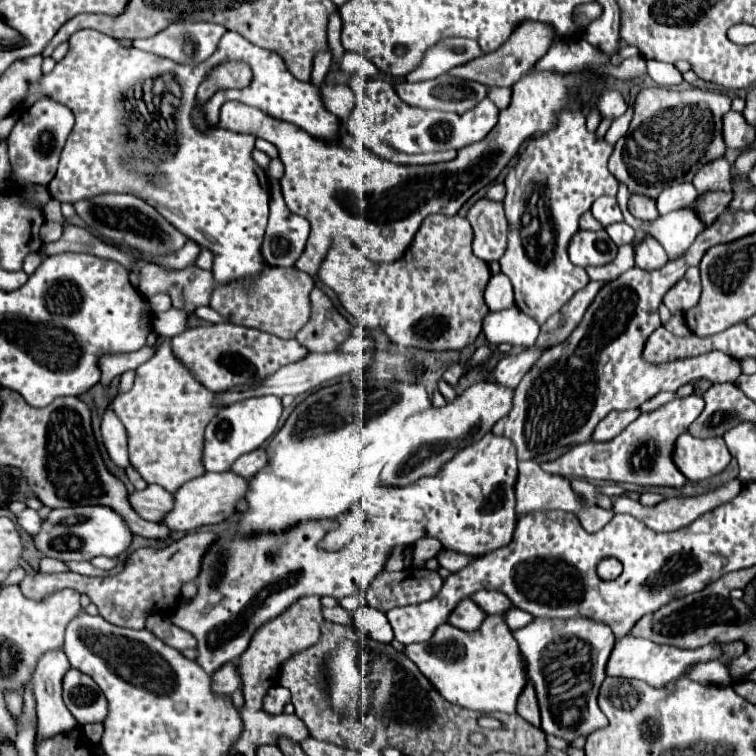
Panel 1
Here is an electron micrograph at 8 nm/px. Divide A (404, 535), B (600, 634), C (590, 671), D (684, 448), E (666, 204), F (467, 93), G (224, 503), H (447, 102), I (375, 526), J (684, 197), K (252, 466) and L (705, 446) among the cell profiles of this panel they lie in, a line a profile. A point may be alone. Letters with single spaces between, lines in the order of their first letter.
A I
B C
D L
E J
F H
G
K

